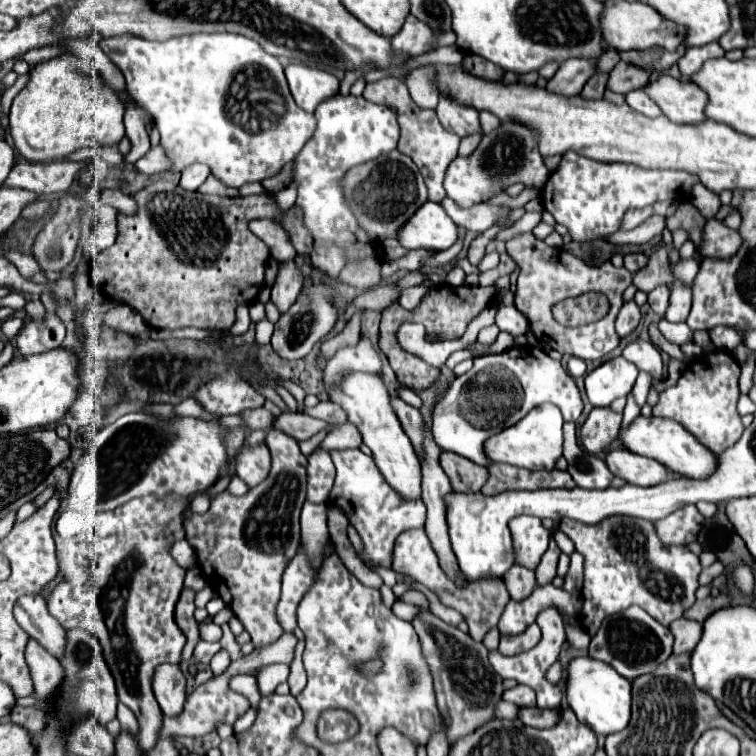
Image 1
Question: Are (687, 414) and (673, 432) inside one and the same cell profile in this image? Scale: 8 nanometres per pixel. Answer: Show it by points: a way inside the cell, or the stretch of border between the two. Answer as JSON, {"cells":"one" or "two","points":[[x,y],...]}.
{"cells":"two","points":[[652,415],[655,417],[666,417],[679,422],[690,434],[699,439],[712,454],[718,456]]}

